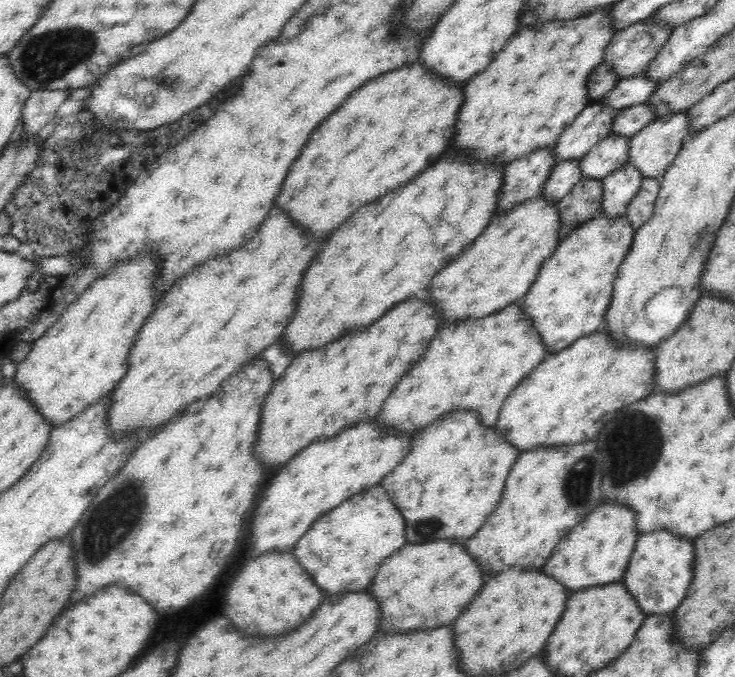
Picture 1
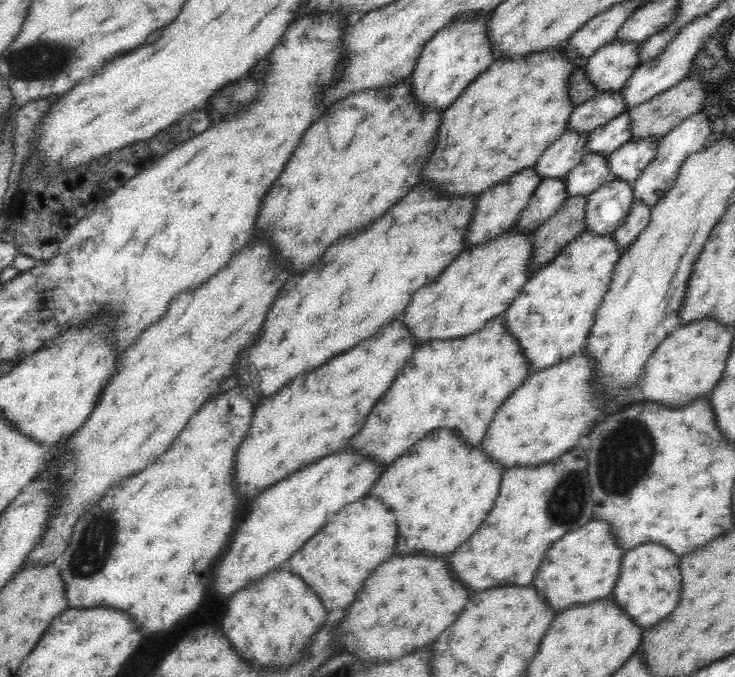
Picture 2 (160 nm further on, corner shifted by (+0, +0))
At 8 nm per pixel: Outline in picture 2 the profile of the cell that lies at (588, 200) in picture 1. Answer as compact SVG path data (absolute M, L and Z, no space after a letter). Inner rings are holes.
M567 197L554 216L532 232L532 252L528 258L526 280L552 262L570 241L584 232L585 204L586 197Z

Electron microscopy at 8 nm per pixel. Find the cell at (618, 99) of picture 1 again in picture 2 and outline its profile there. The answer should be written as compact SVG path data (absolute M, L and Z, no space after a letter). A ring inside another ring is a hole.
M619 91L614 93L596 92L592 98L572 108L566 130L581 135L596 130L609 120L624 112L624 101Z

